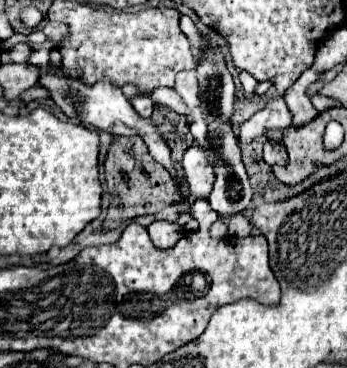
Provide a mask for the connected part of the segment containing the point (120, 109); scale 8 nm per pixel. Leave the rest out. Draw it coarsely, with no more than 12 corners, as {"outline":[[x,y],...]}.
{"outline":[[53,43],[33,47],[29,63],[69,117],[111,135],[141,135],[151,157],[179,185],[167,139],[109,81],[93,87],[49,73]]}

